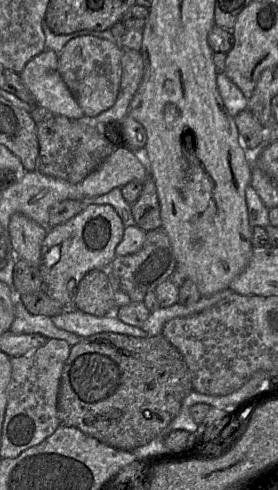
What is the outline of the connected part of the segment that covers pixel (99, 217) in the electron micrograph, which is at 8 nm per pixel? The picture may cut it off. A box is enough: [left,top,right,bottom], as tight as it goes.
[39,204,125,306]

